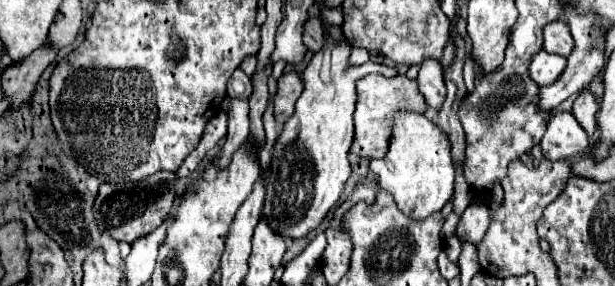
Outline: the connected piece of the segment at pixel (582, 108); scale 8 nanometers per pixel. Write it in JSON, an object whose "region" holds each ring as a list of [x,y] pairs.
{"region":[[[583,90],[577,100],[573,102],[573,116],[577,118],[577,122],[583,126],[583,130],[593,136],[595,134],[595,112],[597,112],[597,102],[595,96],[587,90]]]}

